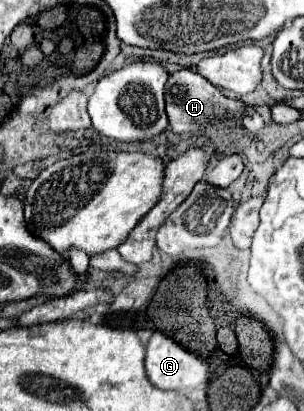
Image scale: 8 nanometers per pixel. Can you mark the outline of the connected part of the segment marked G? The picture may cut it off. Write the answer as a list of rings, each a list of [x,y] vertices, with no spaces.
[[[153,333],[145,355],[147,377],[165,391],[185,393],[207,383],[207,365],[163,333]]]

